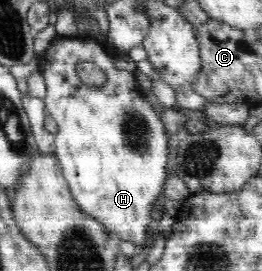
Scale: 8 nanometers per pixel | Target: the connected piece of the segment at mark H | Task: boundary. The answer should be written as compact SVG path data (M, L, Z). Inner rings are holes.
M59 37L51 43L51 46L49 46L47 50L45 50L44 55L38 57L38 66L40 74L43 75L43 81L45 81L45 85L47 86L46 95L42 98L44 100L44 108L46 109L46 112L51 115L51 118L57 123L57 132L54 135L54 146L56 147L55 155L59 159L59 164L61 165L61 169L63 169L63 174L73 200L79 205L79 209L81 209L83 213L92 216L92 218L97 222L101 222L101 224L107 228L107 231L109 231L109 235L115 235L119 240L131 241L136 244L138 249L140 249L148 242L149 238L151 238L149 225L152 220L150 214L153 210L153 204L157 203L156 200L163 192L164 182L167 178L165 165L167 164L168 138L165 138L162 119L159 118L157 113L155 113L153 107L151 107L151 103L145 99L145 92L138 85L133 72L117 68L109 46L99 40L95 40L92 37ZM82 61L95 62L97 66L103 69L105 75L107 75L107 82L105 82L103 86L99 86L99 88L89 88L89 86L83 84L74 69L75 65Z

